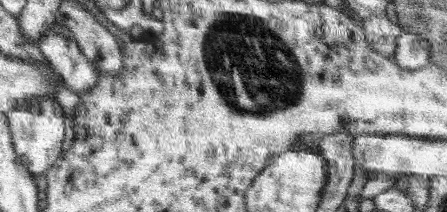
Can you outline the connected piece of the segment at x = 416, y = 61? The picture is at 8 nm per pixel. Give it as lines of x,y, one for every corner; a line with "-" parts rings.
404,33
394,49
395,63
405,70
416,70
428,64
428,43
421,36

